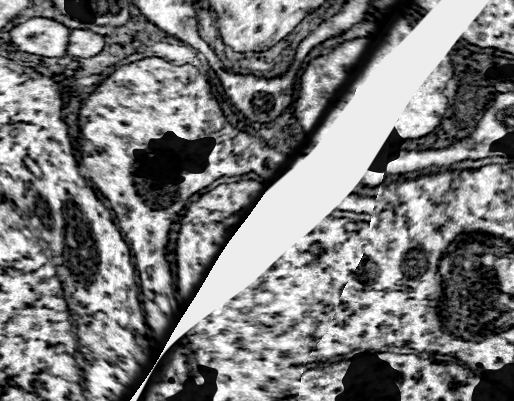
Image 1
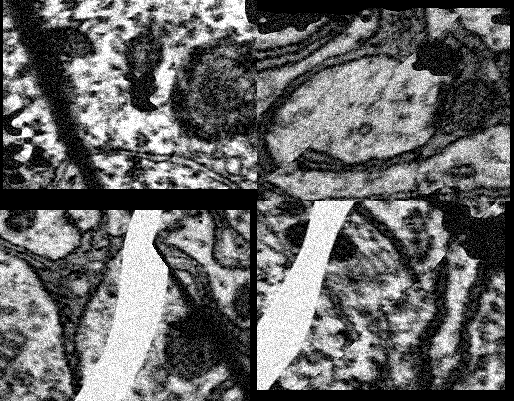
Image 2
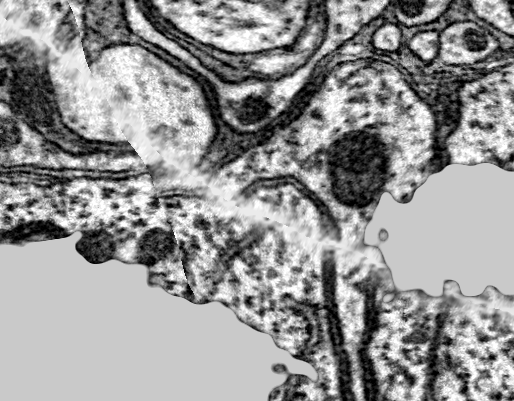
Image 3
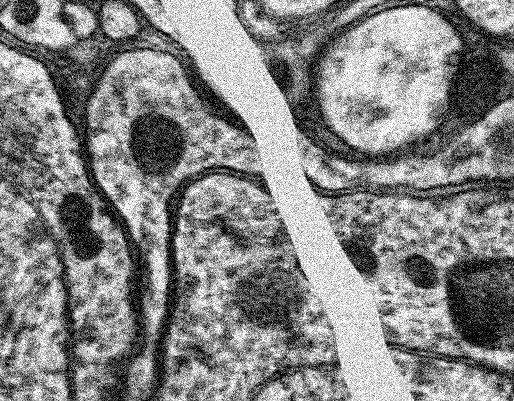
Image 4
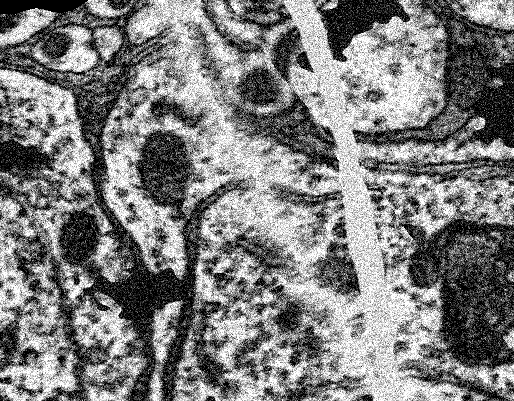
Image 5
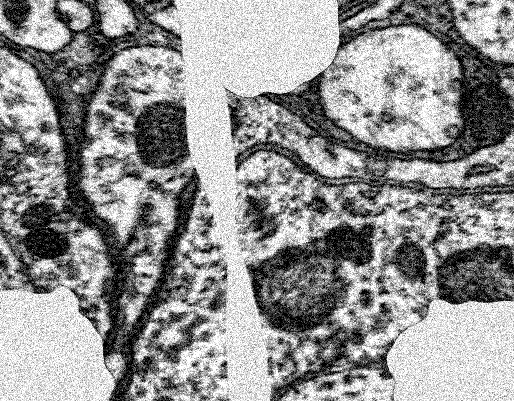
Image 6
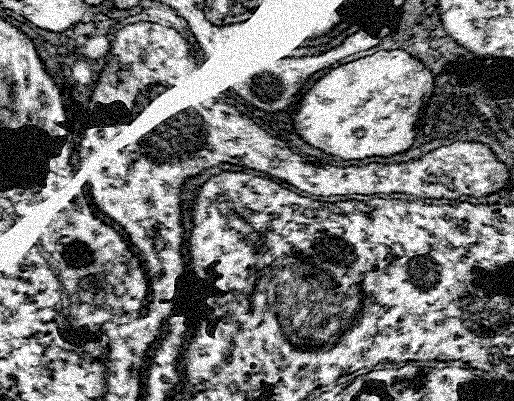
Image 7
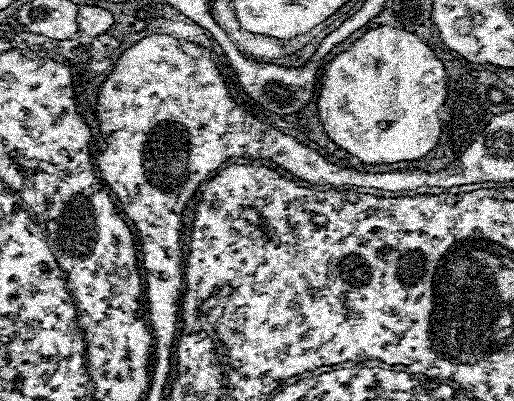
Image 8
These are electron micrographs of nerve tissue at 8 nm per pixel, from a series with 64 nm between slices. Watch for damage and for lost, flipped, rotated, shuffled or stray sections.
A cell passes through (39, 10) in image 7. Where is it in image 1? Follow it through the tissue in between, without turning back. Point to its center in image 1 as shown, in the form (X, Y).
(42, 38)

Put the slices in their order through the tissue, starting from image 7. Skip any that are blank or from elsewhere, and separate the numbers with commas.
7, 2, 6, 4, 5, 3, 8, 1

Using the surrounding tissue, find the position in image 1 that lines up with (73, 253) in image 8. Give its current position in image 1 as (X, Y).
(76, 271)

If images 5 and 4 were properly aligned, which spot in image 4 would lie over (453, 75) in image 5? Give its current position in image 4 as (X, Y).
(461, 87)

